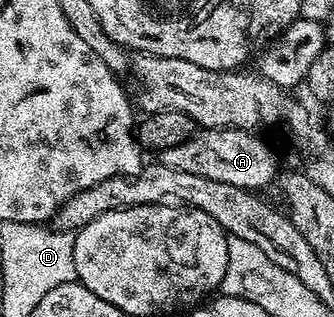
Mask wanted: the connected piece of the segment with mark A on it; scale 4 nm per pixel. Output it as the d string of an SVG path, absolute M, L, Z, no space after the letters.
M214 128L195 130L195 133L182 144L159 152L158 161L166 165L174 163L174 169L180 170L182 163L186 163L188 173L202 175L246 190L262 191L270 181L272 183L277 178L276 169L279 162L277 152L266 155L266 151L262 151L264 139L254 143L254 137L246 139L246 133L238 135L238 128L230 128L230 135L226 135L226 147L218 147L218 139L222 139L222 135L214 135Z

